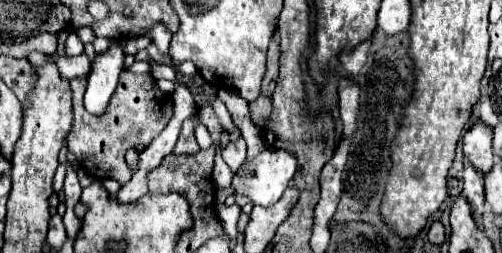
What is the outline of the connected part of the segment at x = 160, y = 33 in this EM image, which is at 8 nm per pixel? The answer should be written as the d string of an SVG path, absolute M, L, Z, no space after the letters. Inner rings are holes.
M161 23L161 25L151 25L147 31L145 31L145 35L149 35L151 37L151 41L159 47L159 51L161 53L167 53L167 49L169 49L169 41L171 41L171 31L167 31L167 27Z

